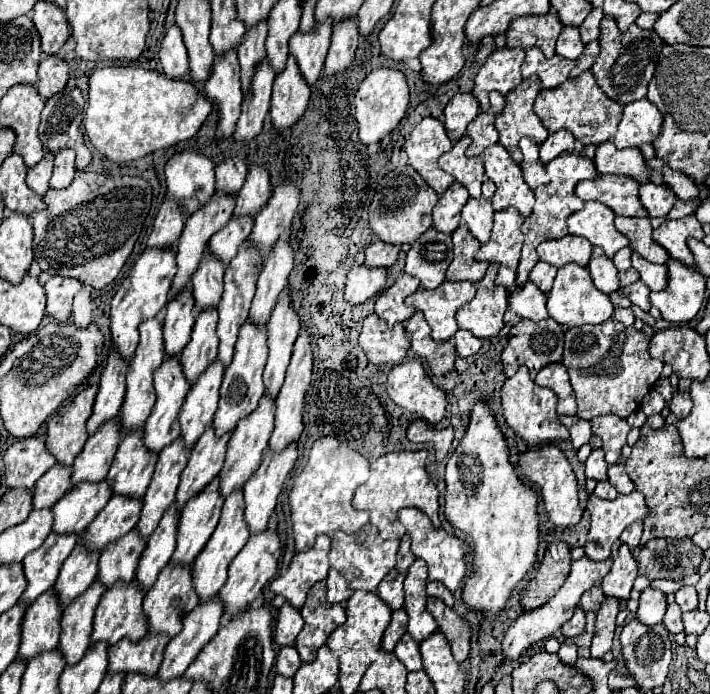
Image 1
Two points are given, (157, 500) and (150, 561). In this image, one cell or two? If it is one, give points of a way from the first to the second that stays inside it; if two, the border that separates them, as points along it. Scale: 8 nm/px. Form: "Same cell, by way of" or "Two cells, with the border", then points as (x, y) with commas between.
Two cells, with the border (146, 541), (153, 534), (155, 528), (157, 528), (163, 514), (174, 505)

